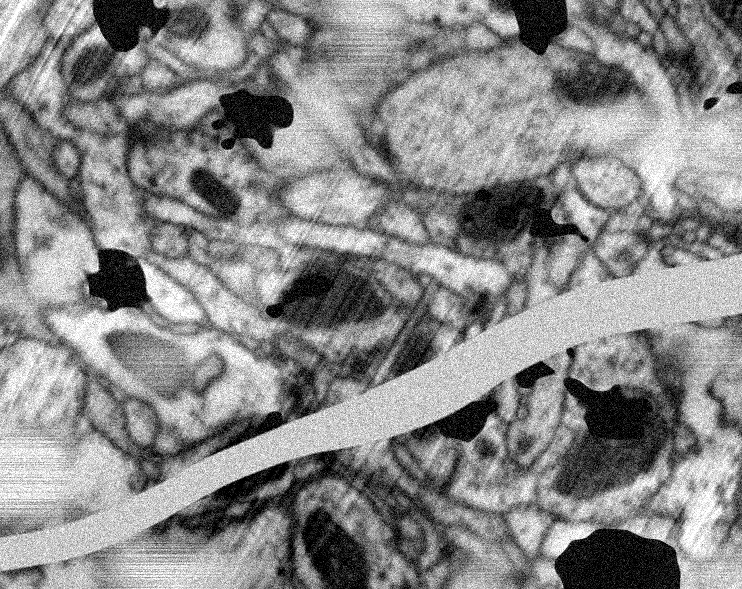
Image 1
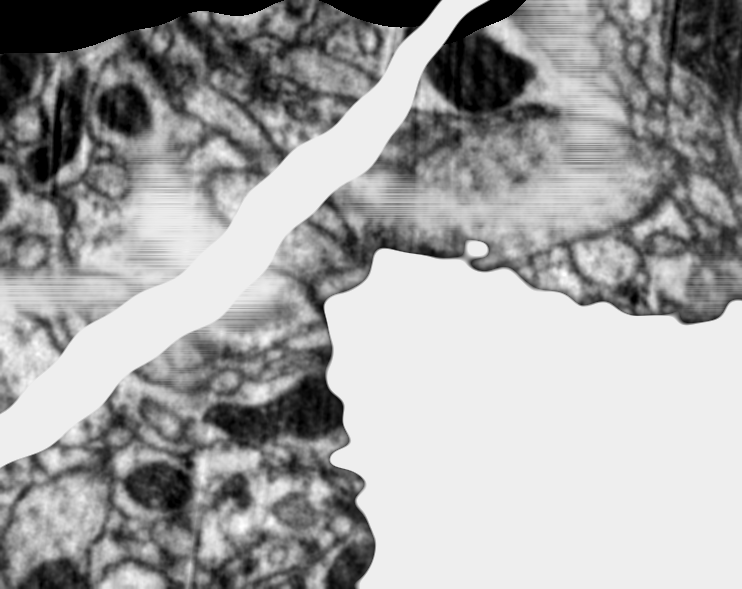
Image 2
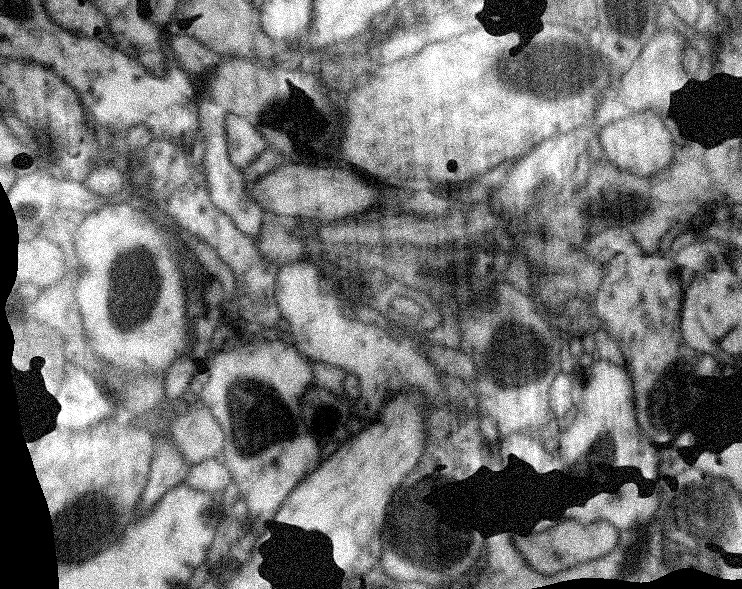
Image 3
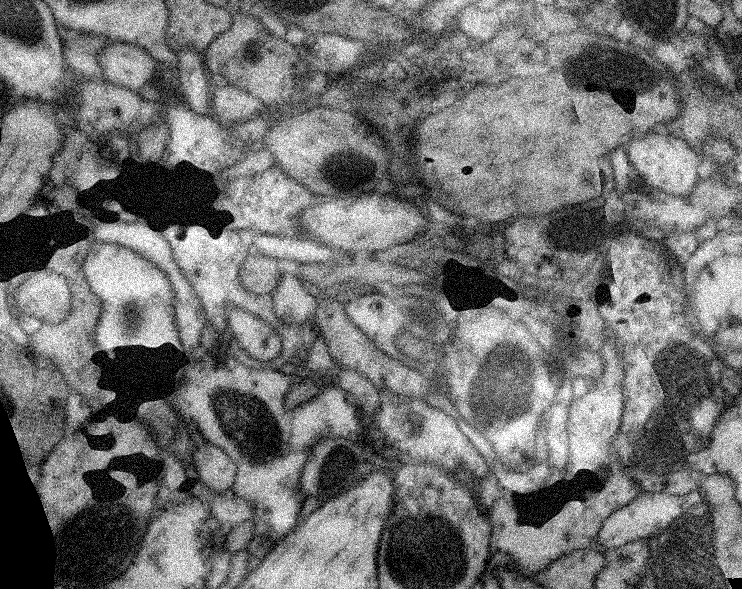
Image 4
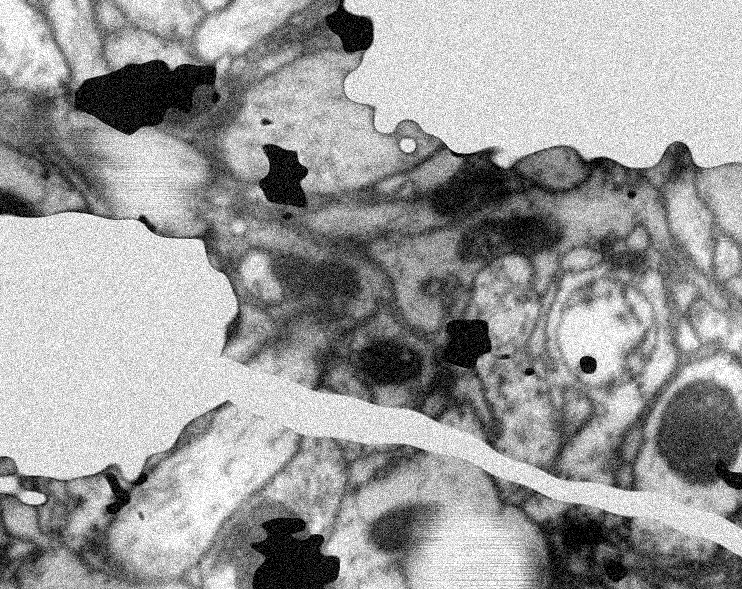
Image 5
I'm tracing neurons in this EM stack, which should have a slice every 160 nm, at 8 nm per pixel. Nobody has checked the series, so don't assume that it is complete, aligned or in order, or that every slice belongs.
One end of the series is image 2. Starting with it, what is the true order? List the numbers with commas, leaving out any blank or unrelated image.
2, 1, 4, 3, 5

